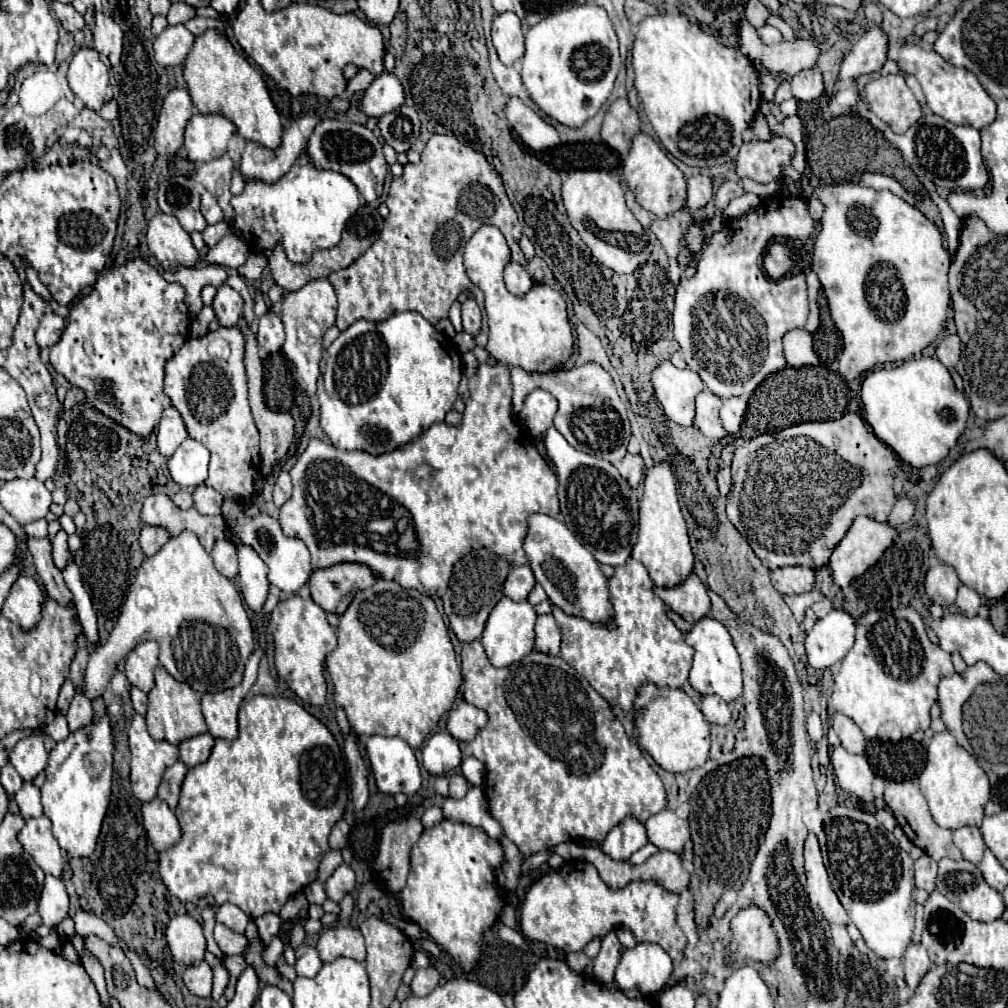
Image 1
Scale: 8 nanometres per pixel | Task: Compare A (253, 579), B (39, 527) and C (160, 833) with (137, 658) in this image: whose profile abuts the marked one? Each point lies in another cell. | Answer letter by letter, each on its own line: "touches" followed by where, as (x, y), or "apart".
A: apart
B: apart
C: apart

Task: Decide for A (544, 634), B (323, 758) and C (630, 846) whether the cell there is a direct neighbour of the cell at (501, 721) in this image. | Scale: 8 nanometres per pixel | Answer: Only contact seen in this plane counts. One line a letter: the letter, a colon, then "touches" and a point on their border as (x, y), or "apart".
A: touches (546, 654)
B: apart
C: touches (620, 822)

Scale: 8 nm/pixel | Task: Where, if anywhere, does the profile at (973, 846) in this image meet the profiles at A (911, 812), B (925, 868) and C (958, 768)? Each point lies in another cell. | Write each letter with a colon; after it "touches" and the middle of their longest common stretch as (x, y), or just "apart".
A: touches (954, 844)
B: apart
C: touches (966, 825)

